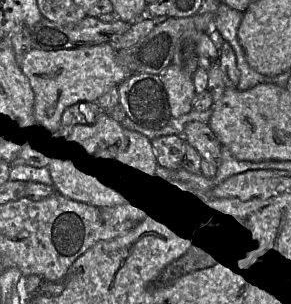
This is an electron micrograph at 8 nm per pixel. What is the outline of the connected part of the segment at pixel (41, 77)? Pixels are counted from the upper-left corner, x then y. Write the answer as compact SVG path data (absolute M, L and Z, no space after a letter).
M108 44L45 51L31 48L20 63L32 89L33 120L45 128L57 128L63 110L81 101L96 102L109 89L132 74L117 61L117 51Z

